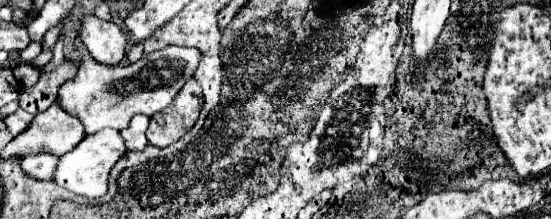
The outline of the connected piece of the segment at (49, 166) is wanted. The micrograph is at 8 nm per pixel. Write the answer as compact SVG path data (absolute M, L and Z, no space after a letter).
M38 153L38 155L30 155L30 157L24 157L22 159L22 171L28 175L28 177L34 177L34 179L52 179L54 175L54 169L58 165L58 157L50 155L50 153Z

